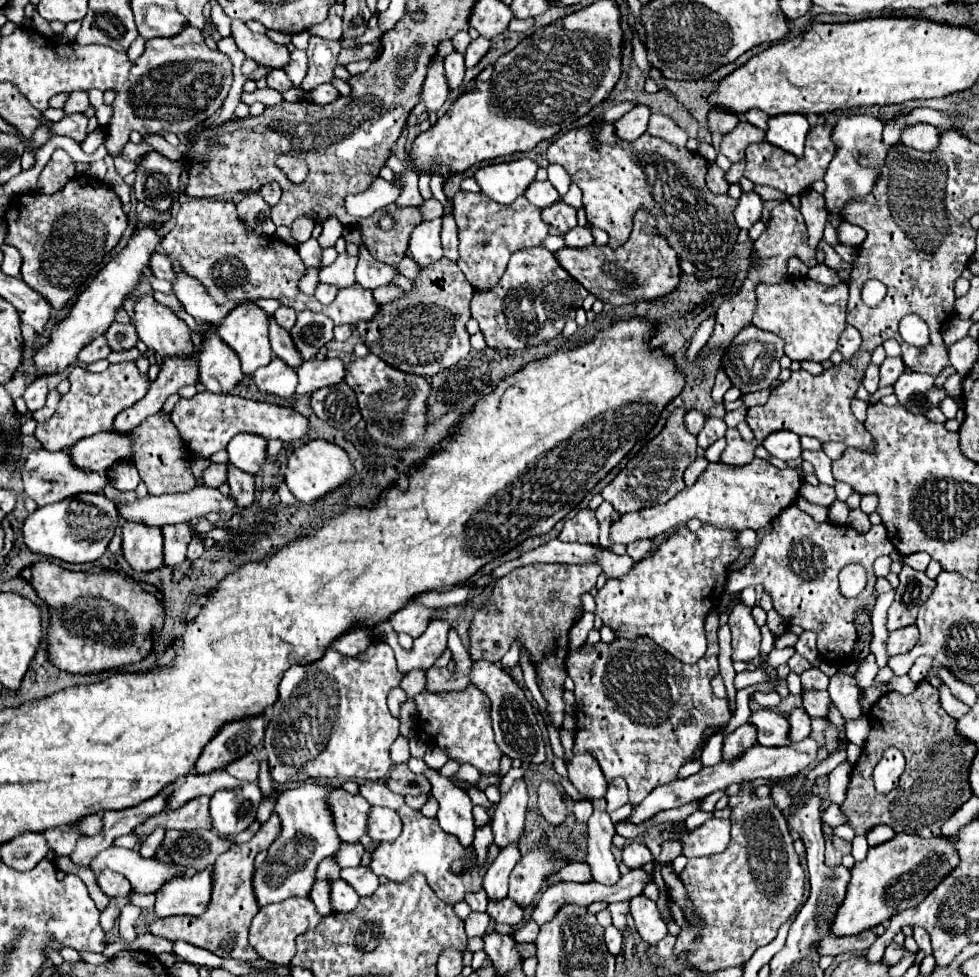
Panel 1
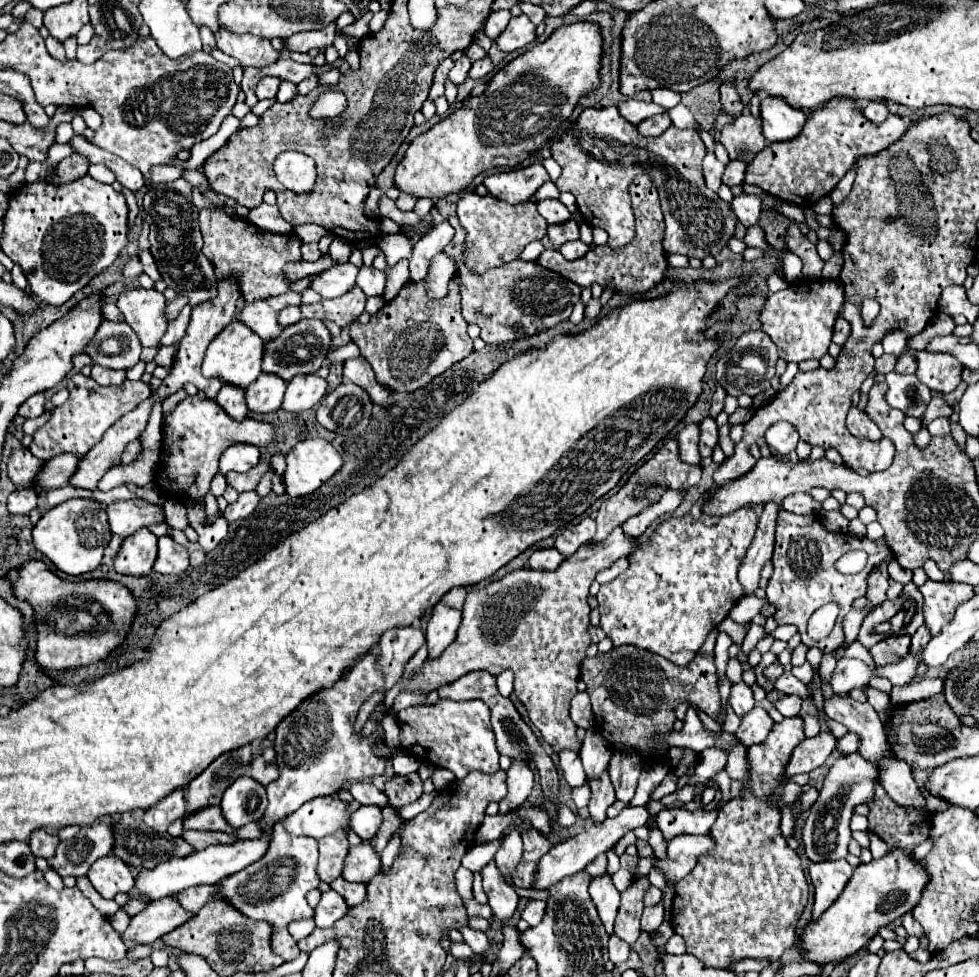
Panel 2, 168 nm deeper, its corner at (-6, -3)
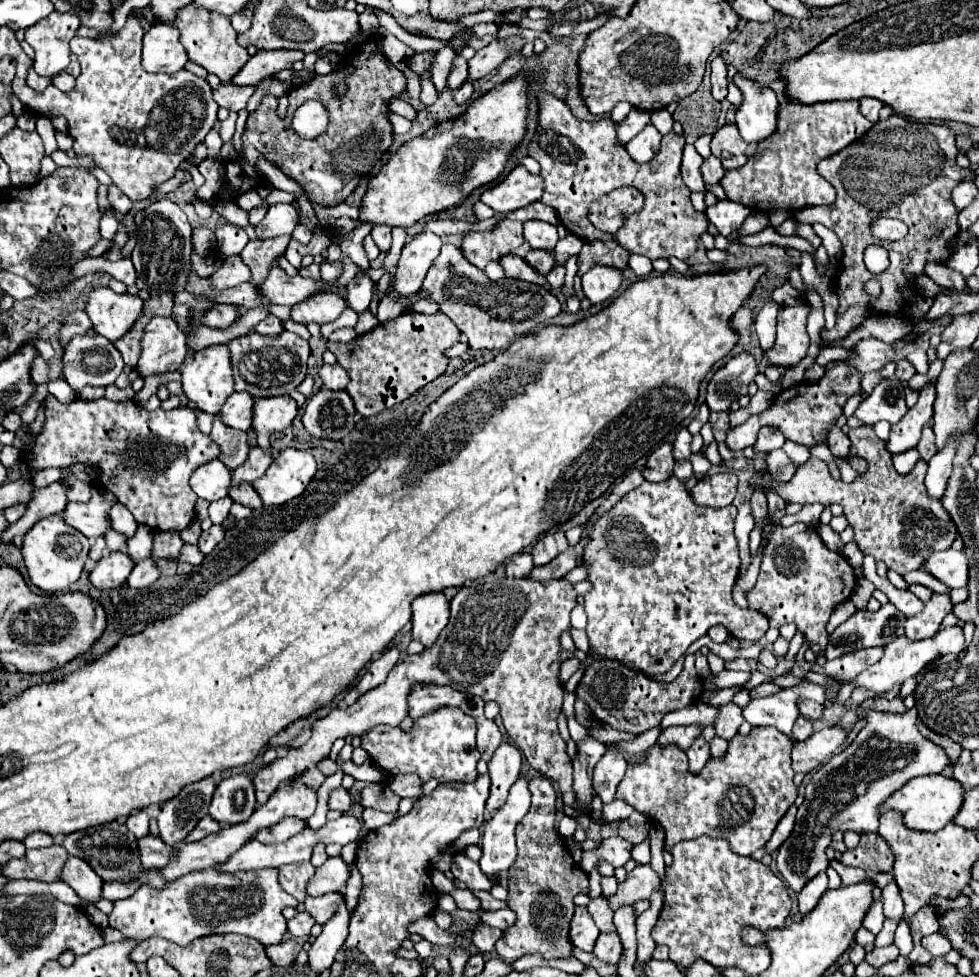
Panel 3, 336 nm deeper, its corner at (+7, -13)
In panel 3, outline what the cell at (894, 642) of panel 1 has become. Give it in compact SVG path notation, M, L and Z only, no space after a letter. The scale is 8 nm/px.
M867 648L867 650L849 652L837 660L827 662L825 666L813 664L813 672L821 672L839 682L849 682L849 680L857 678L857 674L861 674L863 670L873 666L881 658L881 652L883 652L883 648Z

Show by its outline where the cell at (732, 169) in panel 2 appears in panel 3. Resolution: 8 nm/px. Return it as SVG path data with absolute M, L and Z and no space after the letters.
M709 156L709 158L703 160L703 164L701 164L701 174L703 174L703 182L709 186L709 184L717 184L717 182L723 178L725 170L723 170L719 158Z

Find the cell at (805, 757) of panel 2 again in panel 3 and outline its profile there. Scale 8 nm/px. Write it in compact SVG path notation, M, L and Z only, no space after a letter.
M829 726L825 730L815 732L809 740L799 742L793 746L793 770L809 774L809 770L815 770L835 754L835 750L845 742L847 732L843 726Z

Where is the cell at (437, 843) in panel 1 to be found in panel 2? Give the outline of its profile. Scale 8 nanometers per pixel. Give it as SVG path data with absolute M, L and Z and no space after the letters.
M370 844L352 846L342 876L350 882L370 882L380 872L380 854Z

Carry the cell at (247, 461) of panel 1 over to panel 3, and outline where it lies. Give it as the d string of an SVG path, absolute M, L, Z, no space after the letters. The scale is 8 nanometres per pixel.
M219 460L199 466L191 474L193 492L199 498L205 498L207 502L215 502L219 498L225 498L229 484L231 484L231 470Z

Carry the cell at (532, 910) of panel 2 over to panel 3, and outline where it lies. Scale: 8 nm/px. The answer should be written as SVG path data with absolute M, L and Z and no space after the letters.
M509 908L503 910L479 910L479 918L487 926L497 926L499 930L507 930L515 922L515 912Z

